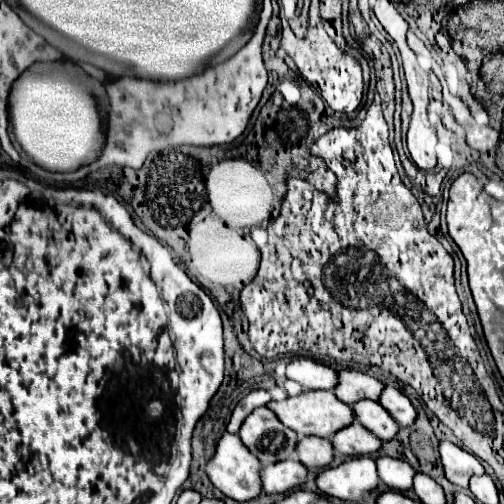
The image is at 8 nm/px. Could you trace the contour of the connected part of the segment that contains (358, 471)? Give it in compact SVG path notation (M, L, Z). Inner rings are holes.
M368 456L344 460L340 466L324 468L316 476L316 486L322 494L346 502L364 498L378 486L378 482L380 478L376 474L376 464Z

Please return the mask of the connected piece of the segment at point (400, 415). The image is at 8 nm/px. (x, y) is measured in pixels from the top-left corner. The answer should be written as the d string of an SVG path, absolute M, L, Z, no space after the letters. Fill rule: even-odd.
M386 386L384 392L380 394L380 406L384 410L388 410L388 414L392 414L392 418L400 424L400 426L412 426L416 420L416 410L410 404L410 400L394 386Z

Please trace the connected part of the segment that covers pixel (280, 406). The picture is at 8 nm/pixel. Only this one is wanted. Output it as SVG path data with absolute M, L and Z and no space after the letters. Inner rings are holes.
M306 390L294 398L286 398L280 402L272 400L272 404L266 404L266 408L270 408L276 414L276 418L286 428L292 428L298 436L320 436L320 438L330 440L340 428L354 422L352 408L348 404L340 402L332 390Z

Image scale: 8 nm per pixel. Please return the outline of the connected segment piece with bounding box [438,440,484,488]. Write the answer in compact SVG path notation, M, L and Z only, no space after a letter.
M448 440L440 442L438 452L440 452L440 462L442 462L442 468L444 468L444 476L460 488L468 488L470 476L484 474L484 468L482 468L482 464L478 462L476 456L472 456L470 452L462 450L460 446L456 446Z

